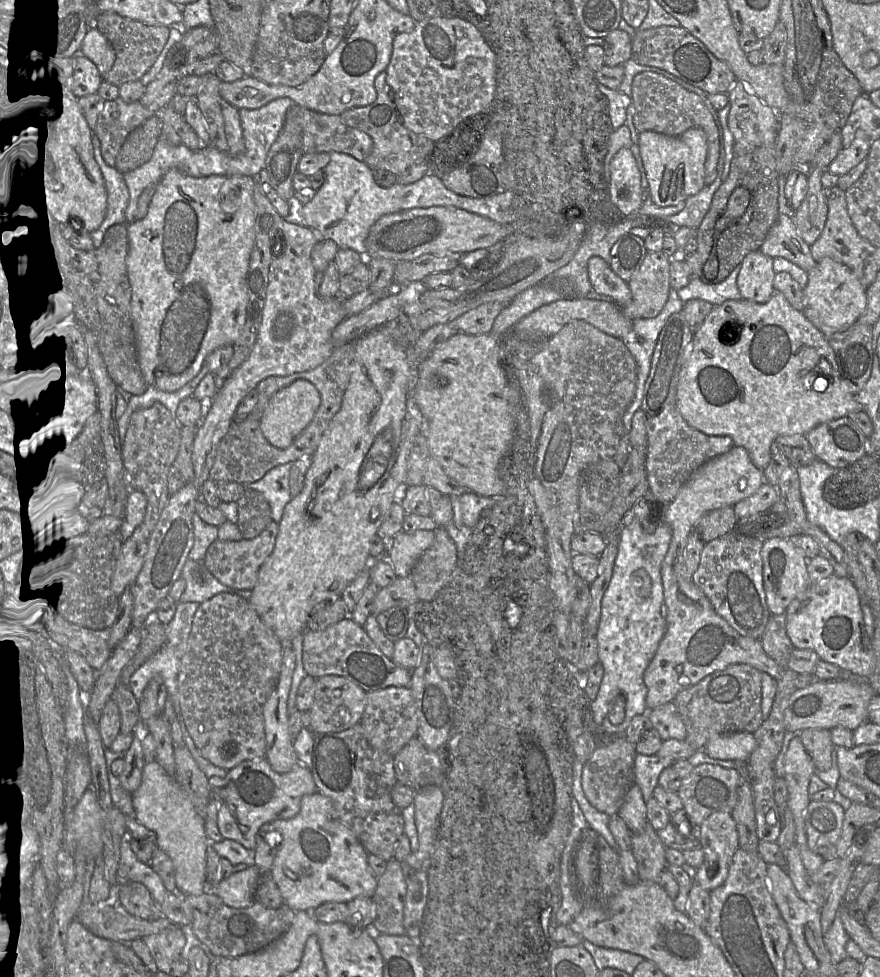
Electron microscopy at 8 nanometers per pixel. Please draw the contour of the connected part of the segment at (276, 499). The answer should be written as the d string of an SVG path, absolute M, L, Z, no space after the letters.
M293 464L279 465L270 470L261 480L244 485L245 490L261 493L268 501L272 521L279 524L285 506L292 499L289 493L289 475Z

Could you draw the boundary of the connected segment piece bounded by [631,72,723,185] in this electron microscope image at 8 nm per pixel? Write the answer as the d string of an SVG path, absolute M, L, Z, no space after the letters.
M640 72L632 81L632 105L635 107L634 125L637 131L654 131L667 136L680 136L690 128L701 128L707 137L705 184L713 183L718 176L720 146L723 135L702 99L676 82L655 72Z

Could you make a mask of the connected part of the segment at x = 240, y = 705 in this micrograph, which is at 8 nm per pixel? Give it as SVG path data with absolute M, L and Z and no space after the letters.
M225 592L213 596L209 600L201 603L197 608L193 617L191 632L187 640L186 652L180 666L177 688L180 709L186 729L200 754L212 764L230 770L244 761L265 758L266 737L263 706L277 687L282 666L282 651L283 643L281 643L273 631L263 623L245 598Z

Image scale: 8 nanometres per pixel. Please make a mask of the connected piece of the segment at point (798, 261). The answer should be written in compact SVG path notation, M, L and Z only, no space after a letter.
M781 213L759 251L772 258L785 258L806 272L817 265L811 247L800 236L793 217Z

